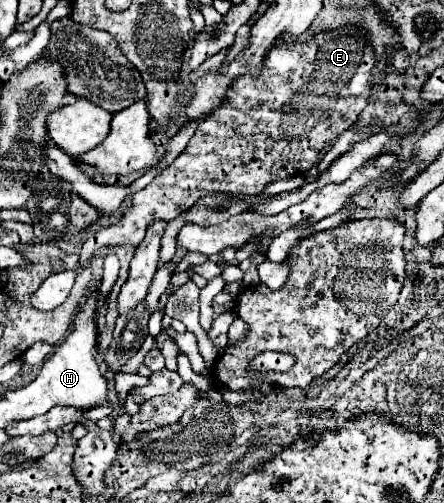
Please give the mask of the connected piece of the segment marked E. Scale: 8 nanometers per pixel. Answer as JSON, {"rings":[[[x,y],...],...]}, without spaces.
{"rings":[[[344,25],[332,31],[320,31],[308,37],[308,41],[274,45],[266,53],[260,73],[258,75],[244,73],[242,77],[238,77],[238,81],[228,89],[226,101],[218,109],[214,109],[212,115],[196,129],[188,147],[176,157],[176,161],[166,169],[162,169],[162,173],[156,175],[150,185],[146,185],[144,189],[132,195],[132,207],[126,211],[126,215],[118,219],[114,225],[102,227],[92,235],[88,235],[88,239],[82,243],[82,249],[80,249],[80,265],[74,271],[62,271],[62,273],[50,275],[38,287],[38,291],[32,293],[32,299],[30,299],[32,307],[40,311],[50,311],[60,303],[64,303],[74,285],[74,277],[78,275],[78,271],[88,267],[94,257],[106,255],[114,247],[120,247],[120,245],[138,247],[146,235],[150,221],[156,221],[156,219],[172,221],[176,215],[190,209],[200,197],[210,193],[260,195],[268,183],[286,179],[290,175],[302,173],[312,165],[316,165],[318,153],[324,149],[324,145],[330,139],[336,139],[346,129],[350,129],[356,123],[362,109],[366,107],[374,87],[372,67],[374,67],[374,47],[370,45],[366,29],[362,25]]]}

